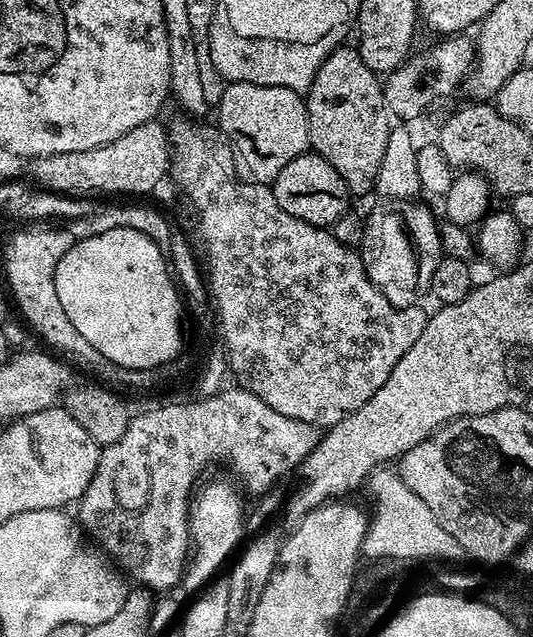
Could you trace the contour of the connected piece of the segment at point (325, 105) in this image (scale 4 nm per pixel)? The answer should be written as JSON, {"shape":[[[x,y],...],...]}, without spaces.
{"shape":[[[347,44],[338,46],[323,61],[321,68],[317,68],[313,84],[305,91],[305,101],[310,149],[329,160],[352,195],[359,196],[375,190],[381,160],[385,160],[385,144],[389,144],[393,129],[393,118],[383,99],[380,75],[361,60],[358,49],[351,47],[350,50],[349,47]]]}

